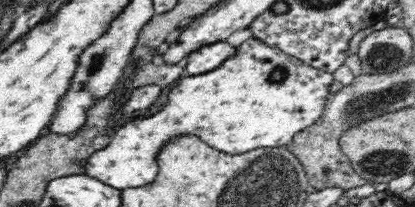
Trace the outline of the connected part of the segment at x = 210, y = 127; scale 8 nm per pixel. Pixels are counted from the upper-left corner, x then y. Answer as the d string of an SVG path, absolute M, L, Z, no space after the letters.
M251 36L234 47L234 54L228 56L219 68L200 76L184 76L174 85L176 88L171 86L167 102L159 112L143 119L134 119L110 133L108 146L87 158L84 173L118 190L150 184L158 172L156 156L160 148L178 134L200 136L208 146L228 154L242 154L255 148L285 147L297 132L310 127L322 116L334 80L332 73L314 69L303 60Z

